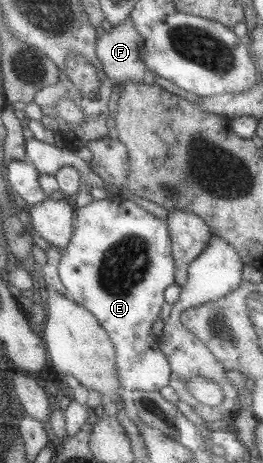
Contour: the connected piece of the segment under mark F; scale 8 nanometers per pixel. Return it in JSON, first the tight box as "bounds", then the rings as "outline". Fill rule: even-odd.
{"bounds":[96,16,146,87],"outline":[[[129,16],[97,39],[96,57],[102,72],[116,87],[127,82],[142,82],[146,71],[142,61],[142,42]]]}

